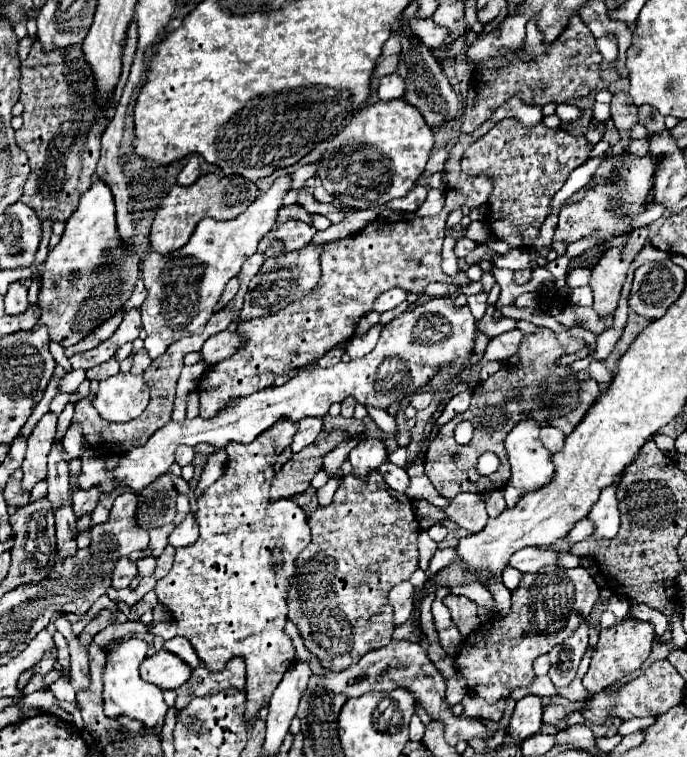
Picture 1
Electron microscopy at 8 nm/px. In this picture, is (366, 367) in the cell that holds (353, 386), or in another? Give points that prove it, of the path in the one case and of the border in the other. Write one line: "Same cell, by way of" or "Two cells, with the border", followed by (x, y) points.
Same cell, by way of (351, 372)

